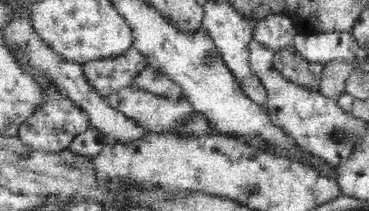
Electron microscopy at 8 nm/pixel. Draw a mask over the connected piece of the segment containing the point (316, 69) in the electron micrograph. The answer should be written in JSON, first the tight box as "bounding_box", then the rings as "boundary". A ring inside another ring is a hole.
{"bounding_box":[274,45,324,89],"boundary":[[[293,45],[275,51],[274,64],[288,80],[300,86],[318,89],[322,82],[324,63],[310,62]]]}

